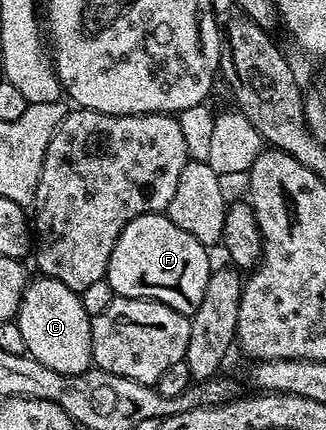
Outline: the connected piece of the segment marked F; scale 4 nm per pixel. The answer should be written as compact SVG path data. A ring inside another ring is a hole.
M153 212L132 218L124 226L112 250L106 280L115 296L155 300L190 317L204 299L204 286L208 286L210 274L207 245L196 242L192 234L180 230L165 214Z

